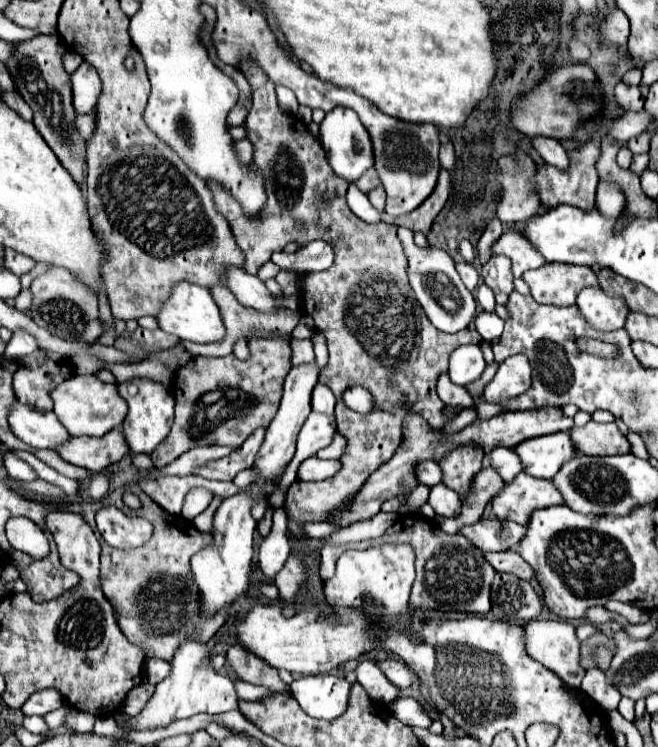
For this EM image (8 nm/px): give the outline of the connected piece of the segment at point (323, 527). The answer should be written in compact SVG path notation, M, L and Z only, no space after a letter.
M329 523L307 525L307 533L309 533L309 537L313 537L313 539L321 539L323 537L327 537L327 535L331 535L331 533L339 531L339 529L341 529L341 527L337 527L337 525L329 525Z

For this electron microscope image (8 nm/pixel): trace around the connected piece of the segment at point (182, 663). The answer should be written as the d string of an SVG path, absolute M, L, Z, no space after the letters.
M187 637L171 659L171 673L165 681L161 681L155 689L155 695L147 703L147 707L137 715L129 717L131 731L143 731L153 727L165 727L175 719L185 719L197 713L225 713L237 709L237 689L231 677L219 675L207 667L211 657L211 649L205 641L197 637Z

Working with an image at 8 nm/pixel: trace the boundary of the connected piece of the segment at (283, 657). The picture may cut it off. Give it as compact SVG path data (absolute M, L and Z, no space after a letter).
M259 603L237 623L237 643L275 669L297 675L321 675L333 671L347 659L357 659L377 647L377 639L369 633L371 621L355 609L315 605L289 619L281 615L281 609L281 603Z

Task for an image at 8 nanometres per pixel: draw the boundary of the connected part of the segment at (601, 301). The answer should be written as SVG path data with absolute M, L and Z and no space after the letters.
M597 287L583 289L577 295L577 307L599 331L615 331L625 327L627 315L631 313L621 297L611 297Z

